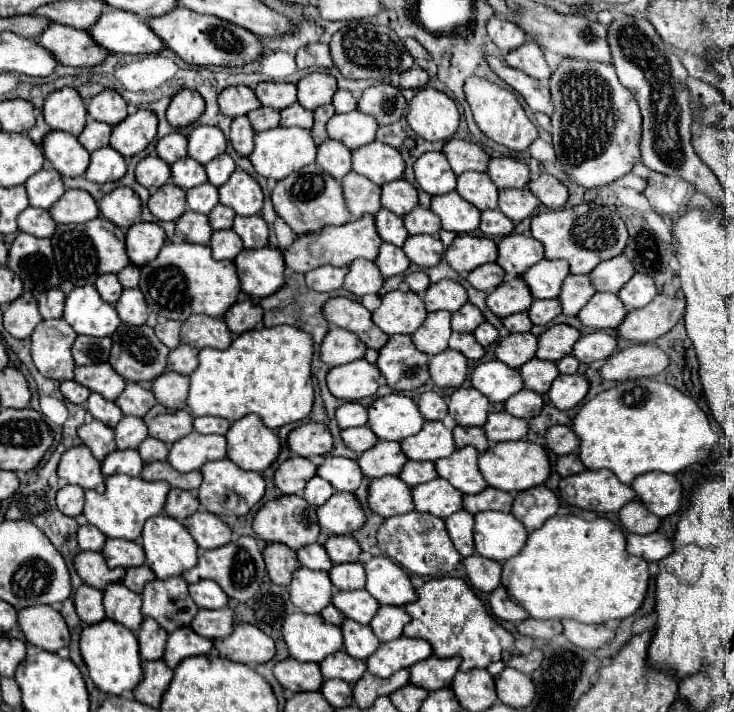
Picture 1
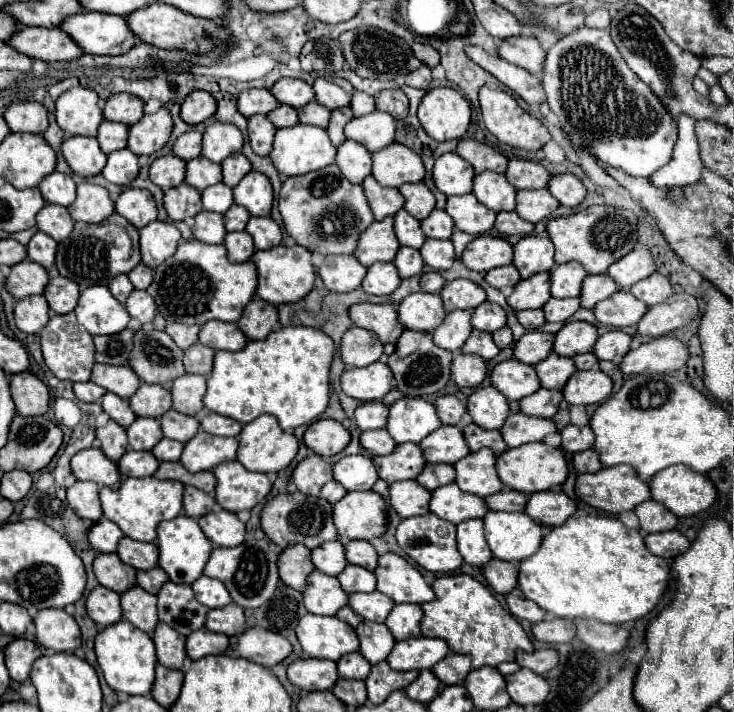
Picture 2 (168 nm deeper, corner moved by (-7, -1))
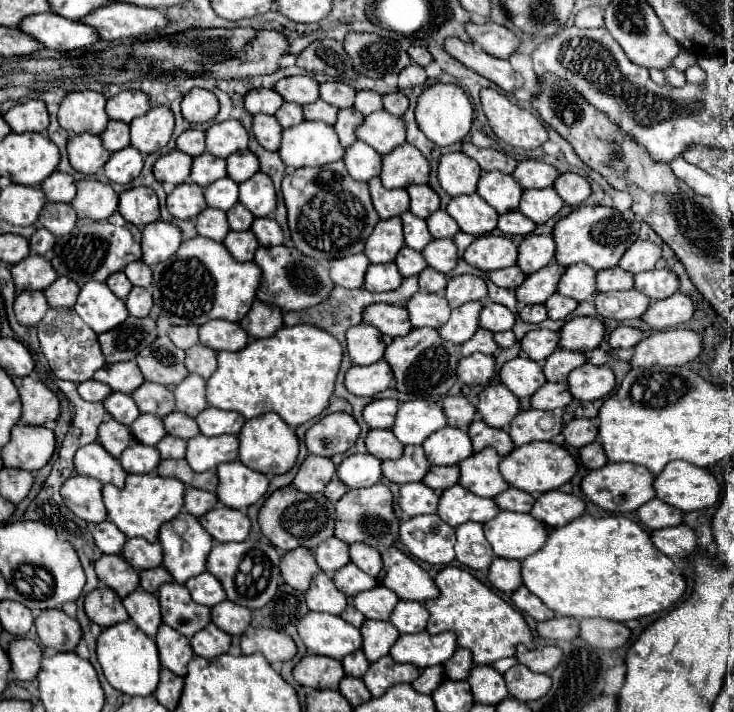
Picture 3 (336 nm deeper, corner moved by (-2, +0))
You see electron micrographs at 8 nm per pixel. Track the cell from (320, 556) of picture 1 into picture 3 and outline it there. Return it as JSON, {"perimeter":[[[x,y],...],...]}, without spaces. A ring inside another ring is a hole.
{"perimeter":[[[336,536],[328,538],[326,542],[322,542],[322,546],[316,548],[316,562],[322,568],[322,572],[332,574],[334,570],[346,566],[350,562],[350,554],[348,554],[348,544],[338,540]]]}

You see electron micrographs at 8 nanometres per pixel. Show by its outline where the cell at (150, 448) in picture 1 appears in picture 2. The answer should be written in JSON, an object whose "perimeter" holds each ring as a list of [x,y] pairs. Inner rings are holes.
{"perimeter":[[[161,439],[155,447],[153,447],[153,455],[159,461],[179,461],[183,451],[183,443],[179,441],[171,441],[171,439]]]}

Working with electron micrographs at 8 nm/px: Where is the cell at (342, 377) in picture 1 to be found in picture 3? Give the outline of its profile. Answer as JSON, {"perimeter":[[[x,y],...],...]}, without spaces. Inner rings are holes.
{"perimeter":[[[378,360],[370,366],[352,366],[346,372],[344,384],[356,396],[376,396],[384,392],[392,380],[392,368],[384,360]]]}

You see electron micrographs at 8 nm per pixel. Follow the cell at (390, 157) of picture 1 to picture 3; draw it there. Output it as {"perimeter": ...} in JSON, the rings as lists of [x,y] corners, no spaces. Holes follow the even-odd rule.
{"perimeter":[[[408,142],[382,156],[382,184],[386,188],[408,188],[410,184],[428,184],[430,162]]]}

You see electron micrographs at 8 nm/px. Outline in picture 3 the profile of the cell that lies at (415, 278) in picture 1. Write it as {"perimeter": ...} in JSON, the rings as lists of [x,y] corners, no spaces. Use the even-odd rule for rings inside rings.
{"perimeter":[[[426,268],[420,276],[420,290],[422,292],[442,292],[446,288],[446,276],[442,272],[436,272],[434,268]]]}

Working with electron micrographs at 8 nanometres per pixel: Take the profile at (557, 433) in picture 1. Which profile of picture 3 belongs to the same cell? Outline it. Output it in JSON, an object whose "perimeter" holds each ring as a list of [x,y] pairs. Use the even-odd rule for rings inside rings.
{"perimeter":[[[574,418],[564,426],[562,434],[564,434],[564,438],[566,438],[566,442],[570,446],[582,448],[582,446],[586,446],[586,444],[596,440],[598,428],[594,426],[594,422],[590,418]]]}

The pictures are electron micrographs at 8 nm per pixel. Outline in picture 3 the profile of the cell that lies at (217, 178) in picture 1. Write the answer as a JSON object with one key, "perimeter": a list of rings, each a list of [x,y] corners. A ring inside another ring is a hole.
{"perimeter":[[[242,150],[242,152],[234,152],[226,158],[228,162],[228,176],[234,178],[234,182],[244,182],[246,178],[252,178],[258,170],[260,170],[260,162],[256,158],[256,154],[252,154],[250,150]]]}

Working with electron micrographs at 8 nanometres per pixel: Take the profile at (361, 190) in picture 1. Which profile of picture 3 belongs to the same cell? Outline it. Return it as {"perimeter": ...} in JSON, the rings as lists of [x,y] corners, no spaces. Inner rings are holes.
{"perimeter":[[[378,176],[372,178],[368,184],[370,184],[370,194],[372,194],[374,208],[376,208],[376,212],[380,214],[382,220],[402,216],[404,212],[408,212],[410,196],[408,196],[406,190],[388,190],[388,188],[382,186]]]}

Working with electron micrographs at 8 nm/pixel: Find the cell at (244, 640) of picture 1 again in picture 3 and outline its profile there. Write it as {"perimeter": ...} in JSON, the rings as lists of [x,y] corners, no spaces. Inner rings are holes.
{"perimeter":[[[256,628],[244,634],[240,646],[242,646],[242,654],[262,652],[266,660],[272,664],[292,660],[294,654],[298,652],[294,640],[288,634],[278,630],[266,630],[266,628]]]}

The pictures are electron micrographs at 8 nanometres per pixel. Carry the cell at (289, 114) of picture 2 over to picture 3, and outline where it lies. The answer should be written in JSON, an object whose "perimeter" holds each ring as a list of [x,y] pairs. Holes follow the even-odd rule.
{"perimeter":[[[284,102],[282,108],[276,112],[276,118],[278,122],[284,126],[284,128],[290,128],[290,126],[296,126],[304,120],[304,114],[302,114],[302,106],[300,104],[288,104]]]}

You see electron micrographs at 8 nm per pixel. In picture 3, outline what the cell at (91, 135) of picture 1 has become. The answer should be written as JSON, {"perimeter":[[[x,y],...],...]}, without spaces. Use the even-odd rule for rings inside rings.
{"perimeter":[[[110,120],[106,132],[102,134],[102,142],[106,144],[106,148],[110,152],[116,152],[116,150],[126,148],[130,144],[130,126],[124,124],[124,122]]]}

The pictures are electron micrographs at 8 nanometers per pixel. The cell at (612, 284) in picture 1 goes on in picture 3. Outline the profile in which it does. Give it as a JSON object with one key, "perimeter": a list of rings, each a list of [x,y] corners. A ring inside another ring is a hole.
{"perimeter":[[[638,240],[634,242],[634,246],[630,246],[630,250],[626,250],[626,254],[622,256],[622,262],[618,264],[620,268],[638,274],[644,270],[652,270],[656,266],[656,262],[662,256],[662,248],[656,246],[654,242],[646,242],[646,240]]]}

